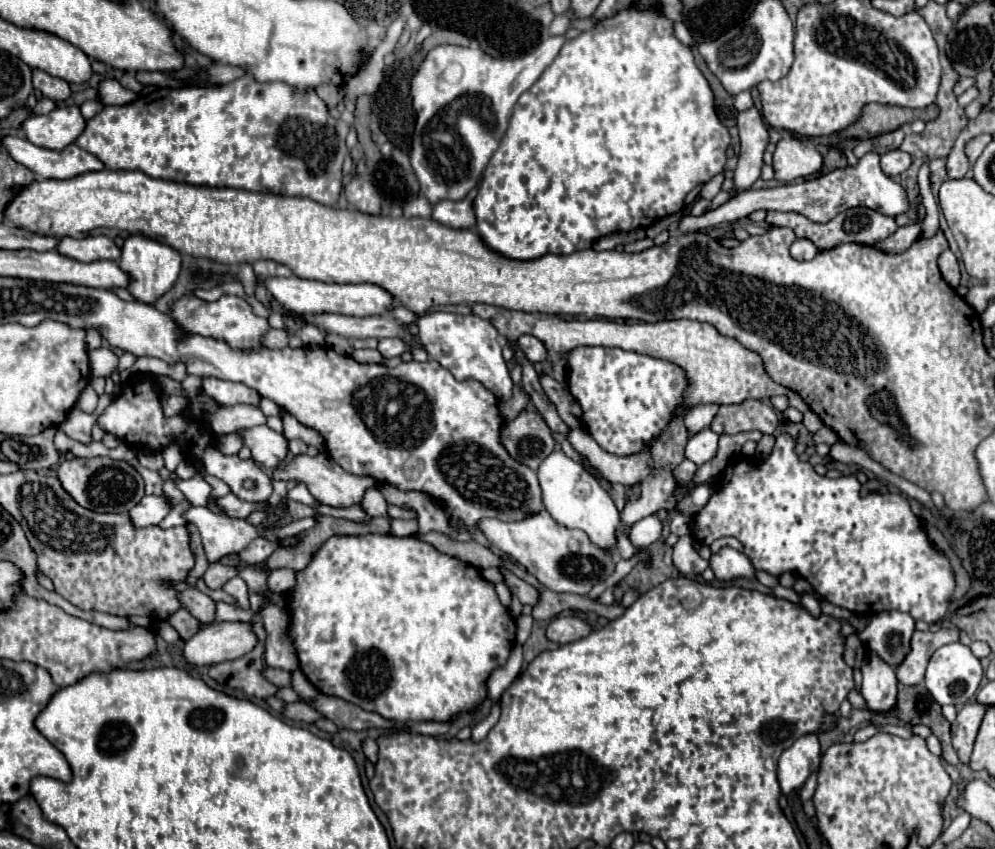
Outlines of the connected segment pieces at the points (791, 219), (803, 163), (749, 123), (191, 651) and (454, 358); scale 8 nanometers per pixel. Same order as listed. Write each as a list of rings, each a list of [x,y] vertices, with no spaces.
[[[861,207],[848,209],[840,215],[836,215],[832,221],[820,225],[810,221],[808,217],[802,217],[800,213],[782,213],[782,211],[768,211],[766,215],[766,223],[768,225],[786,225],[796,233],[796,239],[808,239],[812,241],[820,251],[824,249],[832,249],[838,243],[864,243],[864,245],[874,245],[886,237],[890,237],[892,233],[896,233],[898,225],[894,221],[894,217],[886,217],[878,211],[864,208],[864,213],[860,213]]]
[[[780,139],[774,151],[774,179],[792,183],[798,177],[808,177],[822,167],[822,155],[816,147],[804,145],[800,139]]]
[[[752,107],[738,115],[740,155],[734,171],[734,191],[748,191],[760,177],[762,153],[768,145],[768,129],[762,115]]]
[[[216,623],[184,643],[184,659],[190,665],[218,665],[222,661],[238,659],[258,643],[250,623]]]
[[[406,307],[388,309],[388,315],[400,319],[404,323],[416,321],[418,329],[420,329],[420,333],[418,333],[420,341],[422,341],[426,353],[430,355],[430,359],[434,359],[442,367],[450,369],[456,379],[460,379],[460,381],[476,379],[484,387],[488,387],[500,401],[506,401],[512,397],[514,383],[512,383],[510,371],[502,359],[502,345],[498,341],[498,331],[494,329],[494,325],[490,321],[480,319],[476,315],[456,315],[456,313],[448,313],[448,311],[438,311],[438,313],[424,315],[418,319]]]

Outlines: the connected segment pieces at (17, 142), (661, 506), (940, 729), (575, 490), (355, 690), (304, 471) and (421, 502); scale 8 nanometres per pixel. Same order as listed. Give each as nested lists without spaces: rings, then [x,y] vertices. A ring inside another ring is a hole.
[[[6,135],[2,139],[4,151],[20,165],[34,171],[38,179],[70,179],[86,171],[100,171],[102,163],[78,145],[68,145],[62,151],[42,149],[20,135]]]
[[[652,469],[652,473],[642,481],[642,497],[638,499],[638,503],[624,507],[622,521],[634,525],[656,511],[668,511],[676,507],[674,499],[670,497],[674,487],[676,479],[672,477],[672,473],[666,473],[664,469]]]
[[[898,683],[898,699],[890,711],[890,717],[898,717],[910,725],[922,723],[930,727],[930,731],[938,737],[942,745],[942,757],[952,765],[958,763],[956,751],[950,743],[950,723],[944,719],[942,707],[930,697],[924,685],[908,687]]]
[[[554,451],[542,461],[536,475],[542,487],[542,503],[556,523],[568,529],[584,531],[590,537],[590,541],[598,545],[604,553],[610,555],[618,553],[616,529],[622,523],[620,513],[608,491],[604,491],[602,485],[580,463],[566,457],[564,451]]]
[[[368,533],[368,535],[358,535],[358,537],[356,537],[356,535],[332,535],[328,541],[324,541],[324,543],[318,547],[318,551],[312,555],[310,563],[308,563],[302,571],[296,571],[296,585],[286,591],[284,599],[286,599],[286,609],[288,609],[288,615],[290,615],[288,635],[290,635],[290,641],[292,641],[294,649],[296,649],[298,663],[300,663],[300,669],[302,669],[302,673],[306,675],[306,679],[308,679],[320,693],[324,693],[324,695],[340,697],[340,699],[344,699],[344,701],[350,701],[350,703],[362,707],[364,711],[376,711],[376,713],[382,715],[384,719],[390,719],[390,721],[396,721],[396,723],[408,723],[408,721],[448,721],[450,717],[454,717],[454,715],[460,713],[460,711],[470,711],[470,709],[474,709],[484,697],[488,697],[486,681],[488,681],[488,677],[490,677],[490,673],[492,673],[494,669],[498,669],[500,665],[506,663],[506,659],[508,659],[508,655],[510,655],[510,649],[512,649],[512,645],[514,645],[514,641],[516,641],[516,621],[514,621],[514,617],[510,615],[510,611],[500,603],[500,599],[498,599],[496,591],[494,591],[494,583],[486,581],[486,579],[482,577],[482,571],[476,569],[474,565],[468,565],[468,563],[460,561],[458,557],[450,557],[450,555],[446,555],[446,553],[440,553],[434,545],[422,541],[422,539],[414,537],[414,535],[408,535],[408,537],[378,535],[378,533]]]
[[[318,453],[316,457],[308,457],[304,455],[296,455],[292,461],[288,461],[286,465],[278,467],[273,473],[274,479],[280,481],[298,481],[304,483],[308,487],[308,491],[324,505],[332,505],[332,507],[350,507],[354,503],[360,503],[364,497],[364,491],[368,487],[374,487],[376,481],[374,477],[358,477],[352,475],[348,471],[344,471],[328,453]]]
[[[378,483],[378,489],[388,503],[398,505],[398,507],[410,505],[416,511],[418,523],[420,523],[420,533],[442,531],[442,533],[456,537],[456,531],[450,527],[446,513],[442,511],[442,507],[436,505],[436,501],[430,495],[426,495],[422,491],[402,491],[390,483]]]

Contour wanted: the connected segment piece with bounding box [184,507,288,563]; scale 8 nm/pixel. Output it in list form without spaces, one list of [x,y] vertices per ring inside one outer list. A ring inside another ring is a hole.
[[[206,507],[186,509],[184,519],[198,525],[200,535],[202,535],[202,545],[204,545],[204,551],[210,563],[216,563],[222,555],[228,555],[232,551],[246,549],[248,543],[252,543],[256,537],[264,537],[268,541],[278,543],[288,533],[286,525],[274,527],[274,531],[268,531],[268,529],[260,531],[244,519],[214,515]]]

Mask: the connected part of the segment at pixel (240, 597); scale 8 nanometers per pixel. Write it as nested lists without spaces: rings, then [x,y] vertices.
[[[232,577],[230,581],[226,581],[222,585],[222,589],[232,595],[236,599],[236,607],[238,609],[250,609],[250,601],[248,601],[248,585],[244,579],[240,577]]]

